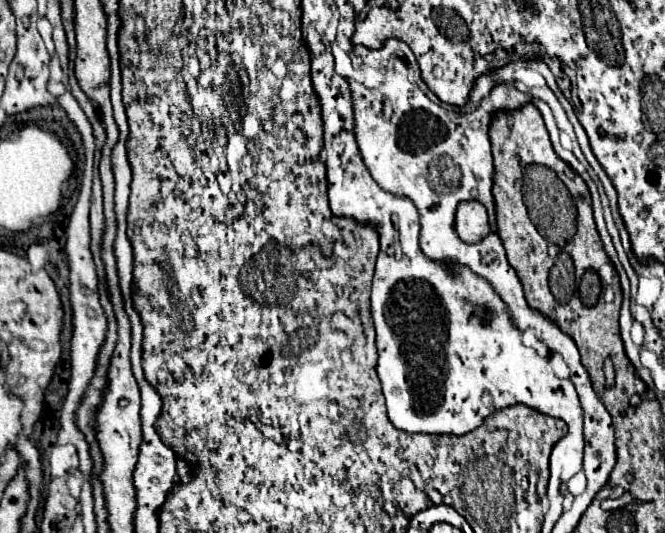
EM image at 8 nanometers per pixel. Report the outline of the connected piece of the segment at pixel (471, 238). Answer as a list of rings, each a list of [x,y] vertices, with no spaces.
[[[477,200],[461,202],[455,212],[455,232],[467,244],[481,242],[489,234],[485,206]]]

